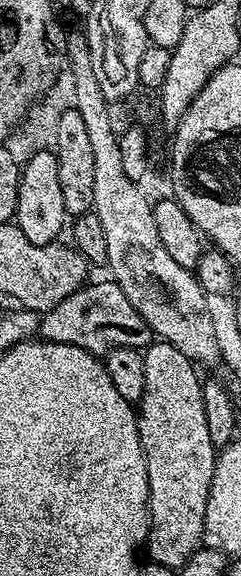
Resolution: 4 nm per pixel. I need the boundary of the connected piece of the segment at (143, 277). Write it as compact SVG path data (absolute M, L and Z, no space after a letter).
M82 29L67 30L67 60L66 65L71 70L71 82L75 85L75 102L73 108L85 120L85 132L89 132L89 145L93 148L93 212L101 220L101 228L105 231L105 248L107 249L106 265L111 266L110 277L121 286L130 304L143 317L152 335L156 339L173 344L177 352L185 352L185 356L196 364L202 362L220 361L216 339L216 329L213 328L212 317L209 316L206 294L201 284L195 279L194 273L181 264L177 264L169 256L165 244L161 244L161 232L157 232L157 224L153 221L153 202L147 199L147 194L140 183L125 176L125 167L121 161L119 134L111 123L111 114L107 97L101 92L101 84L97 84L97 76L93 76L93 56L89 52L86 33Z

